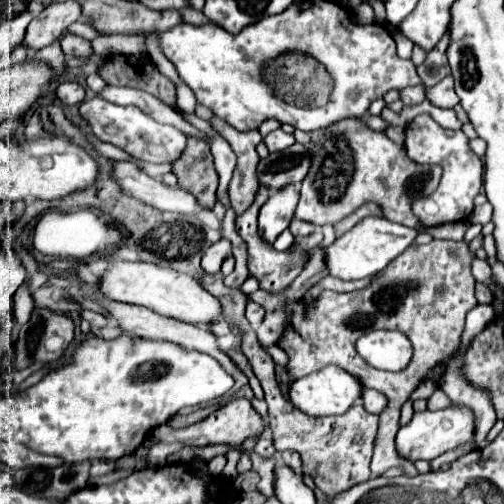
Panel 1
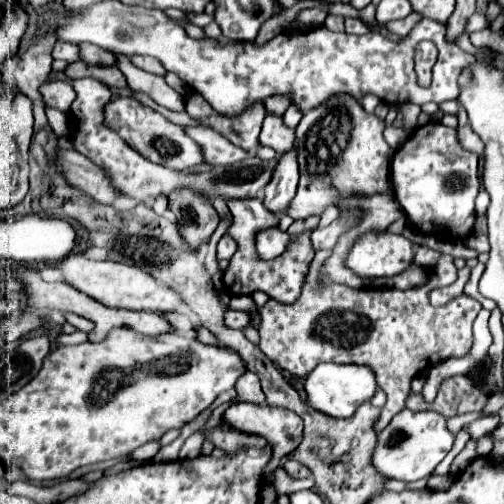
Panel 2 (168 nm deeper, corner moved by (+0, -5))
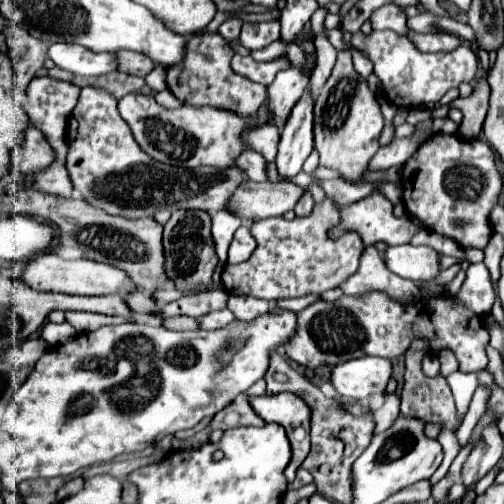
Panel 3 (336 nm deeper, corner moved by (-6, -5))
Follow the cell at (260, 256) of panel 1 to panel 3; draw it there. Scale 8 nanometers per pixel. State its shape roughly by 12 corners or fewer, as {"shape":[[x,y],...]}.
{"shape":[[455,296],[317,300],[279,346],[305,366],[381,356],[413,340],[487,368],[489,334]]}

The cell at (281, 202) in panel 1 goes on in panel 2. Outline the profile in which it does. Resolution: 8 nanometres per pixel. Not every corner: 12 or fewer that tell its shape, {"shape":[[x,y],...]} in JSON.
{"shape":[[297,152],[277,158],[265,206],[283,214],[297,192]]}

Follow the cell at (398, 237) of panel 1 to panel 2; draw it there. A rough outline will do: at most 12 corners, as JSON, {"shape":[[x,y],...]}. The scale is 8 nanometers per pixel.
{"shape":[[391,232],[363,234],[347,266],[361,278],[413,266],[415,246]]}

